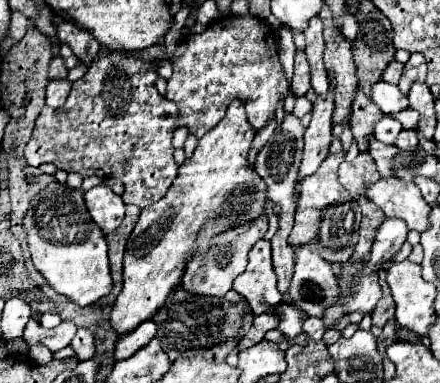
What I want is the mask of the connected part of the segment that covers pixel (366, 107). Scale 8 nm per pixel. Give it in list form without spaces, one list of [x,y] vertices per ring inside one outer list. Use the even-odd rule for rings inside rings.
[[[362,91],[356,93],[354,103],[352,103],[350,129],[352,129],[354,137],[356,137],[358,149],[360,149],[362,153],[368,151],[368,137],[372,135],[374,123],[376,123],[382,115],[384,115],[384,113],[382,113]]]

